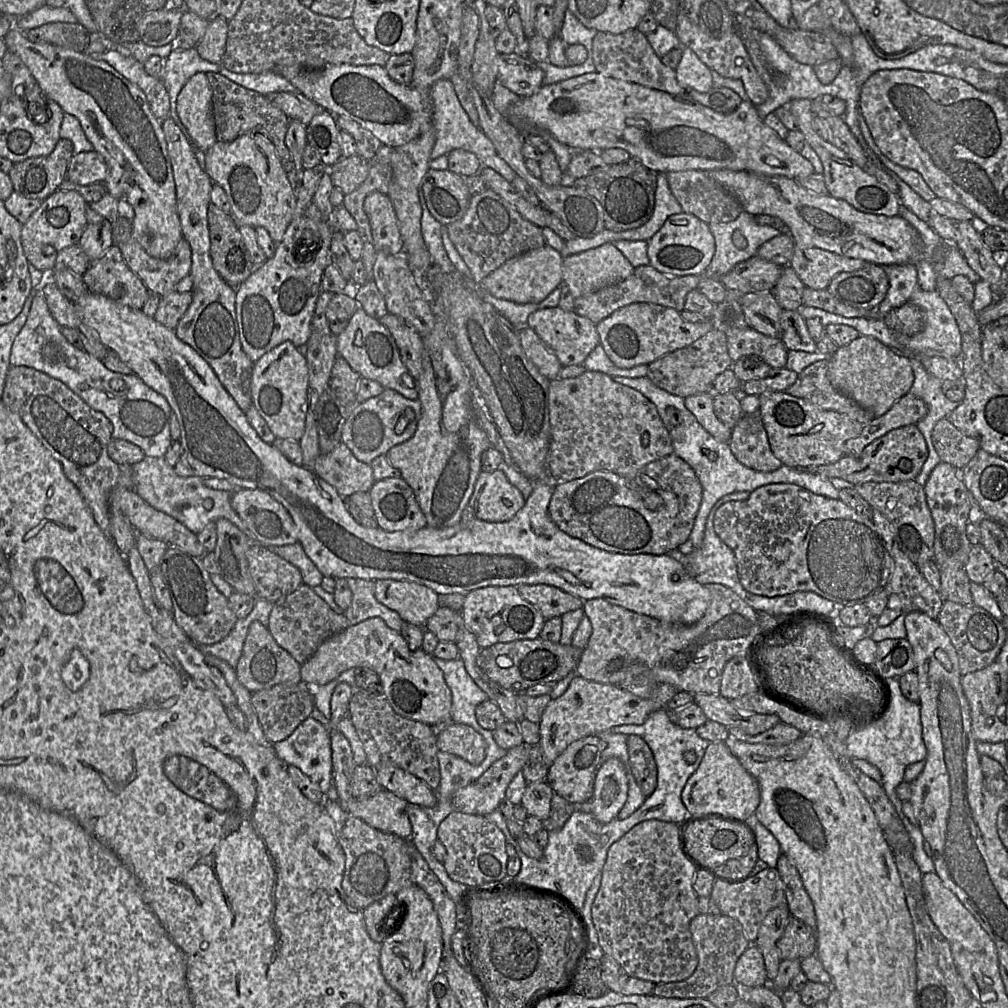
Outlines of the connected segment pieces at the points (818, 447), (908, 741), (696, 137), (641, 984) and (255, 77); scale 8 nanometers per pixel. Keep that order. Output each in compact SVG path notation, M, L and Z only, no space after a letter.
M786 391L759 395L758 413L774 456L790 468L808 468L837 462L846 455L846 443L858 437L866 424L794 397Z
M890 679L891 704L887 713L878 719L864 721L845 740L848 756L853 759L862 759L874 765L881 772L880 784L893 804L898 816L906 828L913 844L912 858L920 871L934 872L934 864L930 857L931 848L925 841L921 830L916 824L912 824L902 811L903 802L896 795L896 787L903 781L906 768L915 762L925 760L927 749L922 737L922 725L920 720L920 706L908 700L902 693L894 679Z
M597 72L543 85L535 94L523 97L511 106L510 116L514 119L523 119L530 126L549 131L571 150L601 152L607 148L622 148L629 152L631 158L639 160L657 172L727 169L767 176L785 176L796 181L815 172L813 165L806 158L765 125L758 115L756 105L751 101L742 101L734 111L722 114L696 101L640 84L605 77Z
M611 956L600 959L601 977L609 990L623 995L651 995L655 983L628 975Z
M220 65L220 71L218 73L246 89L251 89L263 95L277 92L298 92L291 82L274 72L258 74L236 73Z

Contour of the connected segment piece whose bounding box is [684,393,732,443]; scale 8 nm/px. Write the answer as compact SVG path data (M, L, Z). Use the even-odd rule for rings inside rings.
M701 393L684 399L685 407L696 418L697 422L717 441L728 443L732 430L716 416L713 407L713 396Z

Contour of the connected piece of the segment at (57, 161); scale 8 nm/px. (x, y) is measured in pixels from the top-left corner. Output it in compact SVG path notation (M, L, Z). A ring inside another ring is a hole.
M60 138L49 155L14 163L8 172L14 191L43 201L66 179L67 168L74 155L72 142Z

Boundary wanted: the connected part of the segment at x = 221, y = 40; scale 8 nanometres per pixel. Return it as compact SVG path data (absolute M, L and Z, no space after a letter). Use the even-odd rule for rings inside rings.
M215 16L208 24L204 36L196 49L204 60L220 64L225 53L228 34L228 20Z

